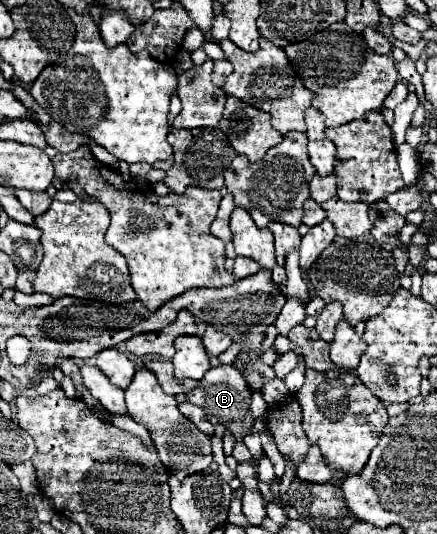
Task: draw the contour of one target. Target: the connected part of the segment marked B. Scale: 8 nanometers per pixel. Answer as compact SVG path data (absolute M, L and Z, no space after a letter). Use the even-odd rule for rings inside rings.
M222 364L212 368L204 378L202 384L188 394L188 402L200 406L208 418L212 418L212 424L224 424L228 432L234 434L236 442L240 442L254 426L254 416L250 412L250 400L252 390L248 388L244 376L230 364Z

